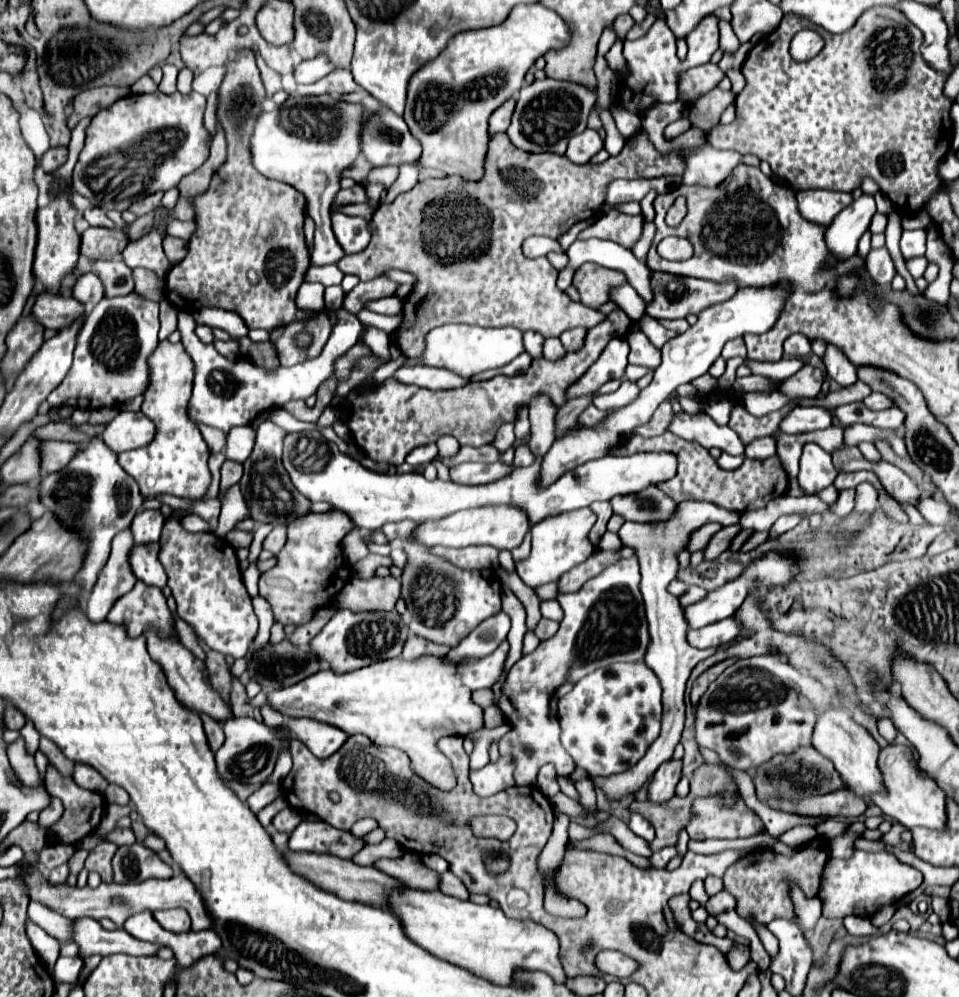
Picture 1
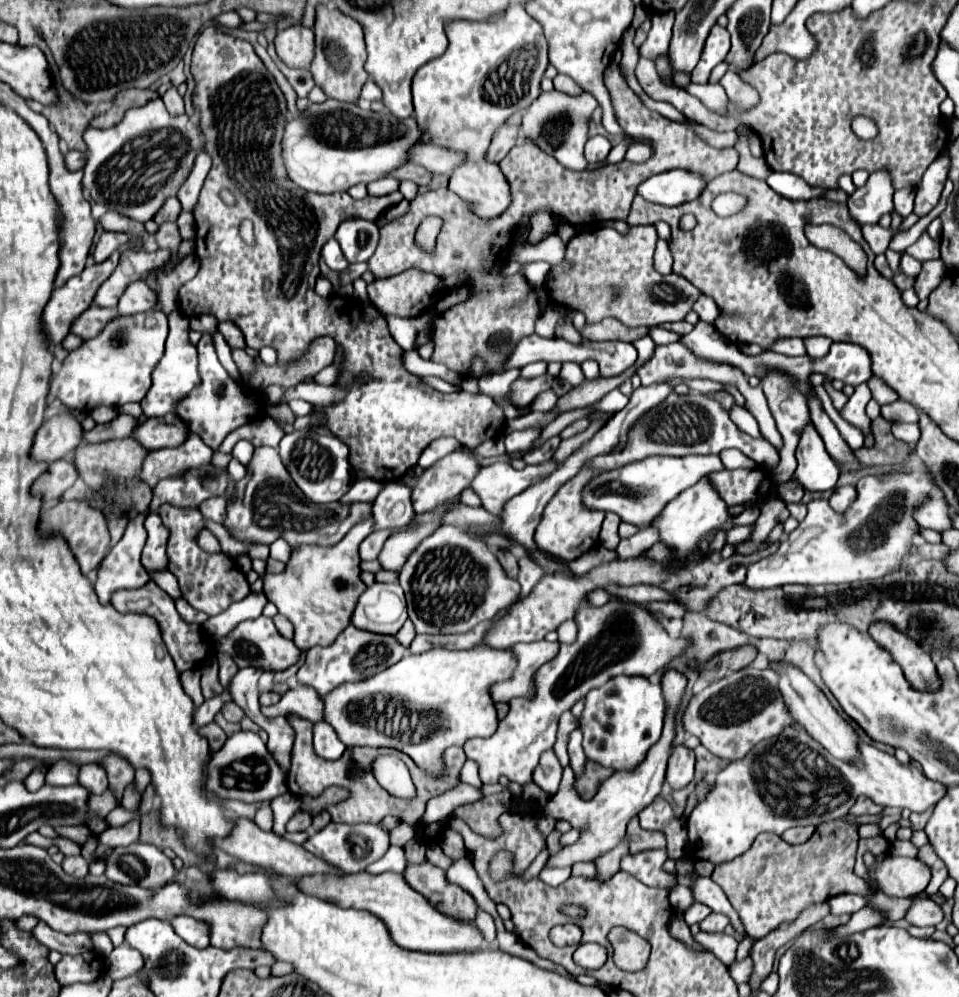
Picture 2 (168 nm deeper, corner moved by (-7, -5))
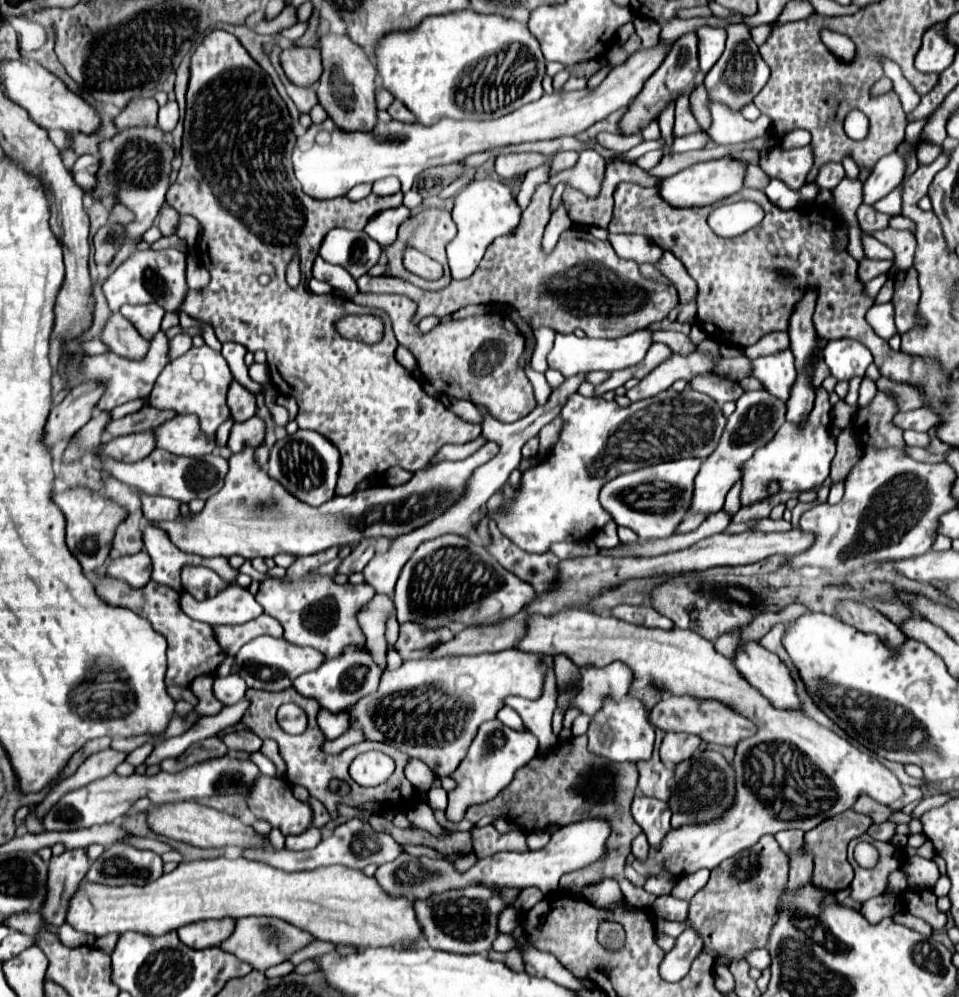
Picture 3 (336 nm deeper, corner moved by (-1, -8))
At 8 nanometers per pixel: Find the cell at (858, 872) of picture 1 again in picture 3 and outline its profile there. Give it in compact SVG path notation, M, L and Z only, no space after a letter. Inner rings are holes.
M912 855L906 859L902 871L908 873L910 881L908 885L916 891L920 889L932 889L934 883L938 881L940 877L940 871L938 871L938 865L934 861L928 861L924 857L918 857L918 855Z

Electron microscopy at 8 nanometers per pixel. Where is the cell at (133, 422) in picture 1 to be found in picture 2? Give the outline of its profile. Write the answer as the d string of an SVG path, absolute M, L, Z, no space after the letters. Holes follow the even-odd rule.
M166 414L162 418L146 418L134 426L130 438L142 444L146 450L174 448L186 440L188 426L176 414Z

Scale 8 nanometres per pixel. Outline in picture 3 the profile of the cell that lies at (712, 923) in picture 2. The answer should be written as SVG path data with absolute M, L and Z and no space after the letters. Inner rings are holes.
M686 929L678 939L672 951L668 951L660 963L660 977L664 981L680 981L688 971L696 955L702 951L702 939L694 929Z

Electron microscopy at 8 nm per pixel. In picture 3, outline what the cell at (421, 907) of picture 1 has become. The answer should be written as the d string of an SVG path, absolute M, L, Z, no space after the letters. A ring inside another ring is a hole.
M218 857L180 863L172 873L164 873L160 879L144 887L108 887L84 881L84 885L72 895L64 921L78 931L102 937L108 933L120 935L126 931L162 935L200 919L238 919L248 915L278 917L312 933L316 939L338 945L404 945L408 949L412 943L422 945L424 941L412 905L404 897L392 899L382 891L374 877L366 877L362 871L332 865L288 873L244 857Z

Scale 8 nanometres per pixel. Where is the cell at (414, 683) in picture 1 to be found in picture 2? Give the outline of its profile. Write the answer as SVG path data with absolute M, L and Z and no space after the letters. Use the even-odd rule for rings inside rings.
M478 646L472 650L446 650L434 648L418 656L404 656L398 664L378 672L370 680L358 684L340 684L334 692L318 696L324 704L324 720L332 724L338 738L348 746L374 746L394 748L408 754L418 768L432 778L444 776L444 750L448 746L464 746L468 738L488 738L498 728L496 708L488 694L488 686L502 678L508 678L514 668L514 656L510 650L494 650L490 646Z

